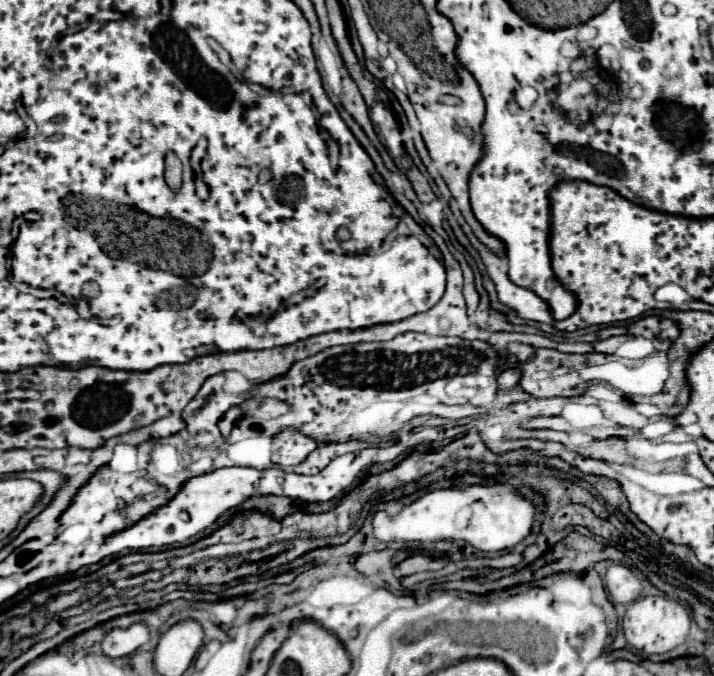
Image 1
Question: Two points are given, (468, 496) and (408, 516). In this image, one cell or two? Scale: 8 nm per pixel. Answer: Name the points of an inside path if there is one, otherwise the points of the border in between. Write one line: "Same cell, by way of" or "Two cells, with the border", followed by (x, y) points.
Same cell, by way of (452, 507)

